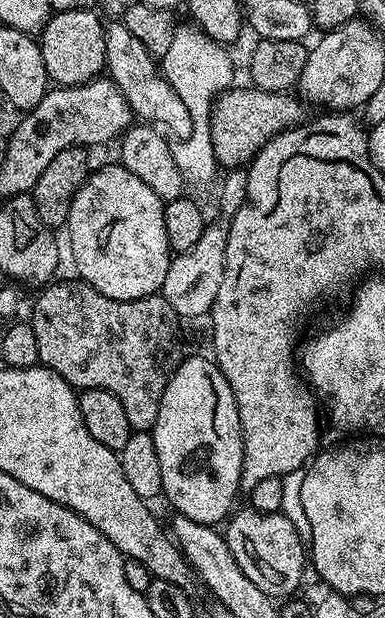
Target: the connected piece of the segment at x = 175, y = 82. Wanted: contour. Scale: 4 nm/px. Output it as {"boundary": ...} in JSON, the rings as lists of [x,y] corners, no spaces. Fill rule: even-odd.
{"boundary":[[[194,24],[186,25],[176,25],[173,44],[169,44],[169,52],[161,55],[161,73],[173,92],[181,96],[193,120],[191,135],[172,145],[173,160],[177,160],[177,168],[181,168],[184,183],[191,185],[192,182],[195,186],[203,186],[206,182],[216,181],[217,163],[211,139],[211,108],[215,99],[234,83],[231,81],[235,78],[235,66],[227,55],[228,47],[224,43],[214,42]]]}

